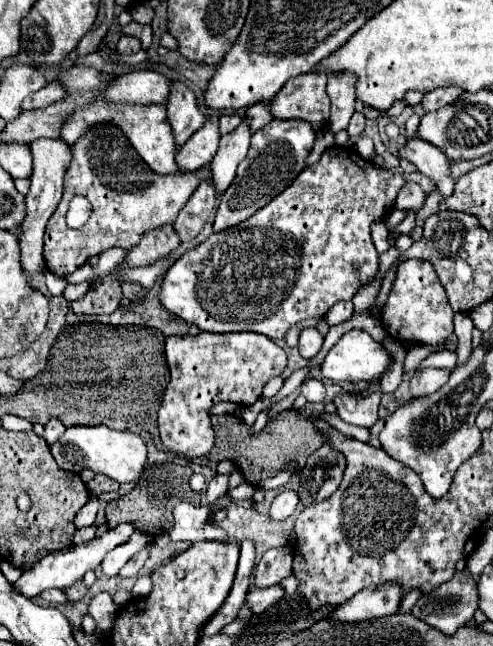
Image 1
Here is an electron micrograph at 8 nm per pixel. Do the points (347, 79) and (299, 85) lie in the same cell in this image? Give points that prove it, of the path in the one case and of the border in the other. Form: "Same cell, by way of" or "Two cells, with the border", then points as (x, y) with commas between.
Two cells, with the border (327, 75), (327, 93), (331, 102), (330, 117), (327, 123), (327, 127)

